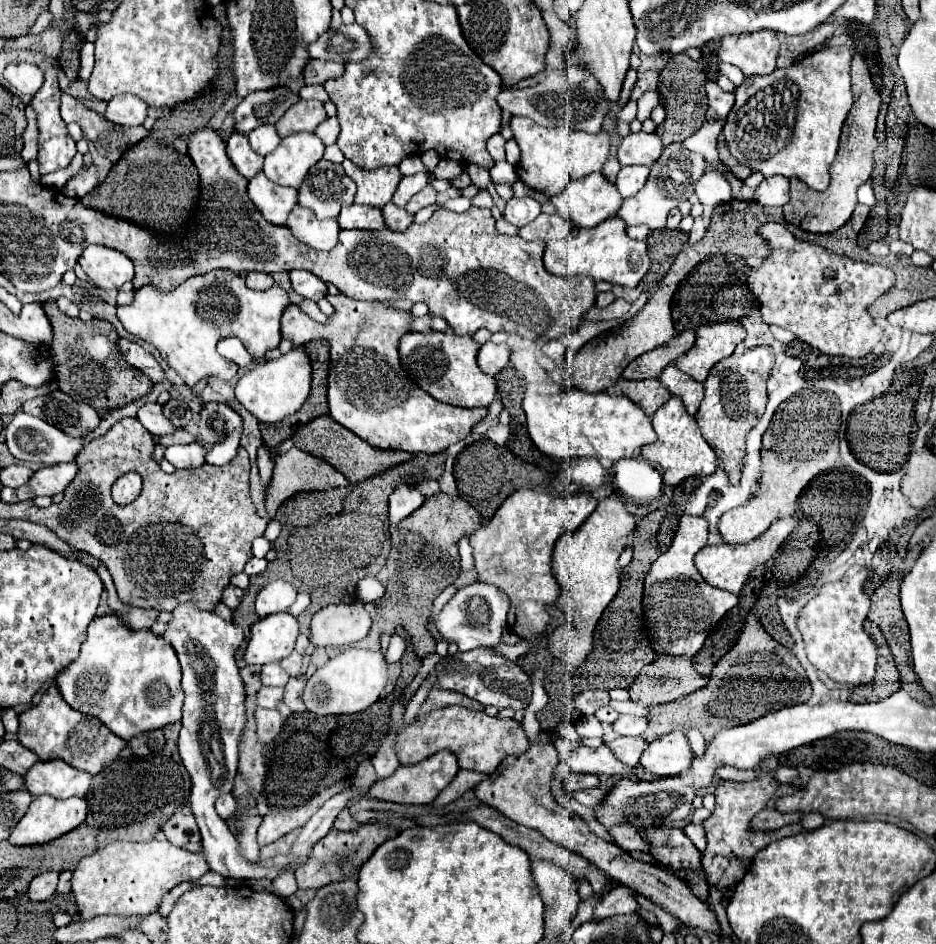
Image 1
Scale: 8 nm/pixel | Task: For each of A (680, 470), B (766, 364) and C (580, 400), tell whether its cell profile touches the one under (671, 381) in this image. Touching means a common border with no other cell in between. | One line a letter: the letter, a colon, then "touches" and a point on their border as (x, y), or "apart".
A: touches (683, 404)
B: touches (702, 398)
C: apart

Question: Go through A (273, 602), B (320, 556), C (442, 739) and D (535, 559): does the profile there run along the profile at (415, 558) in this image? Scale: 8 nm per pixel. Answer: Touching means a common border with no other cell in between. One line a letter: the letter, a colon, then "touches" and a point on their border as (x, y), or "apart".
A: apart
B: touches (387, 555)
C: apart
D: touches (475, 529)

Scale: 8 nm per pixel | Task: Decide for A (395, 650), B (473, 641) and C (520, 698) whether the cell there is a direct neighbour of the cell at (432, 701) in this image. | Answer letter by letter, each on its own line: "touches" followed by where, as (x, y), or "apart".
A: apart
B: apart
C: touches (461, 693)

